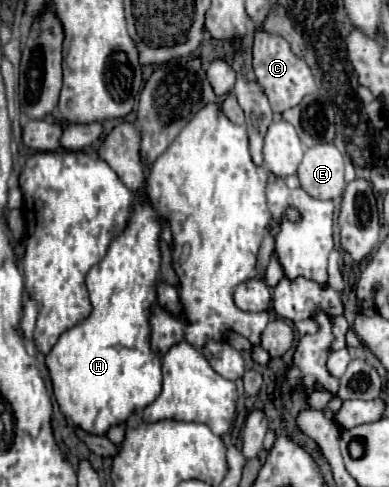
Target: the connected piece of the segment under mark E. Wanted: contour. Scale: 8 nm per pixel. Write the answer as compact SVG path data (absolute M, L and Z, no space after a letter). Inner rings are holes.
M332 143L310 147L296 175L300 187L314 199L338 199L346 187L344 159Z

